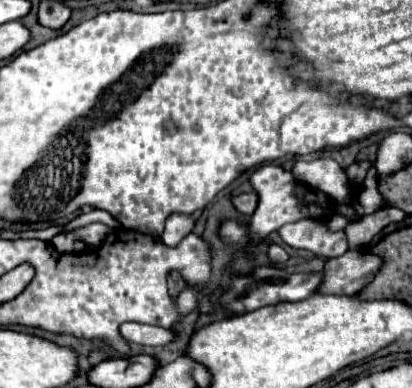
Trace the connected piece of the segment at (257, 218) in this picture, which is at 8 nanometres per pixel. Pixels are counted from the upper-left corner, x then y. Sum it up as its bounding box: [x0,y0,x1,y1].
[250,165,324,249]

